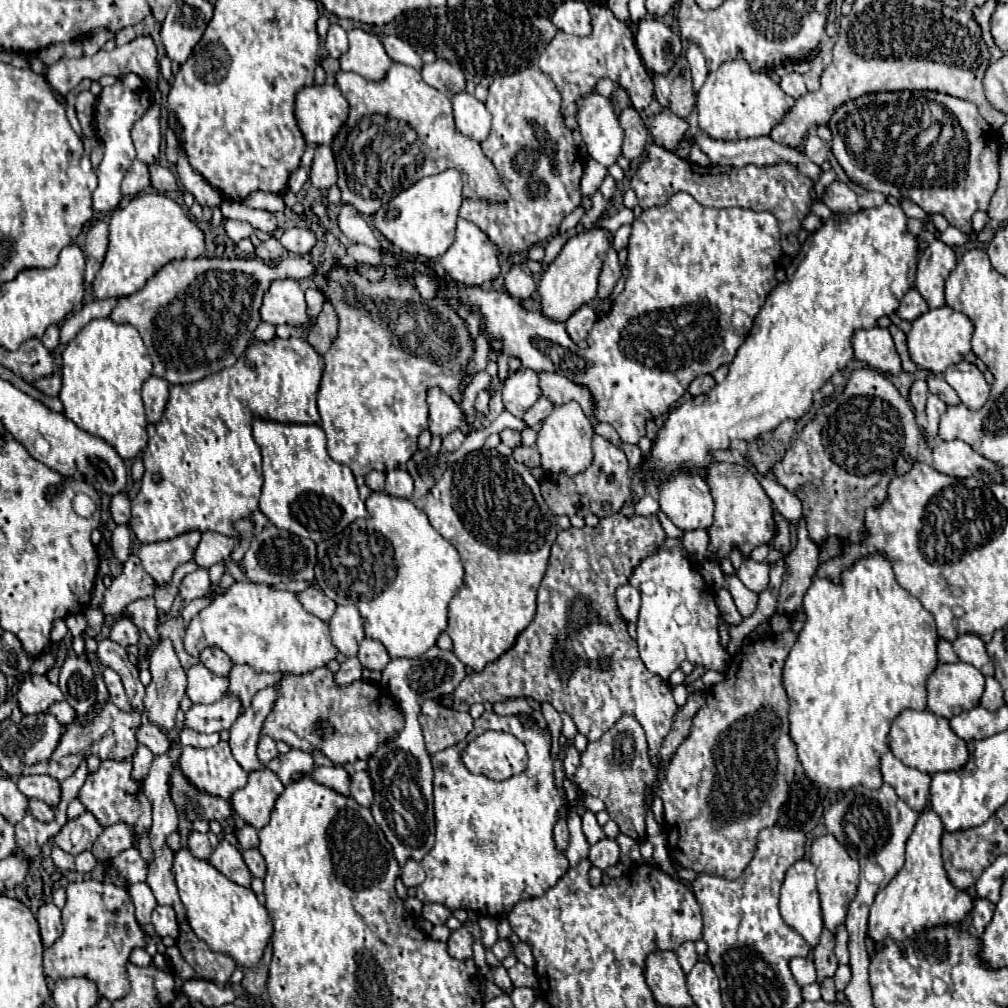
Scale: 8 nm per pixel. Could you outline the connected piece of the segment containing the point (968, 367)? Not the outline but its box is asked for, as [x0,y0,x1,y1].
[943,361,989,411]

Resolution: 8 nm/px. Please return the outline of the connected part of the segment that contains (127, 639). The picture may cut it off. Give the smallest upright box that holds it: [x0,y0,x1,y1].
[109,617,139,647]

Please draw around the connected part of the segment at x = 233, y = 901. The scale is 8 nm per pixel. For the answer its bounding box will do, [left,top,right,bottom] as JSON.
[171,847,273,967]

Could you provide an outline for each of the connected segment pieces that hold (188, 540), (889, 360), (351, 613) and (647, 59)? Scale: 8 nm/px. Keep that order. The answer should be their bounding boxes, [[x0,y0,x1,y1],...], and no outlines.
[[139,531,201,585],[853,327,901,375],[329,605,363,657],[635,17,681,73]]

